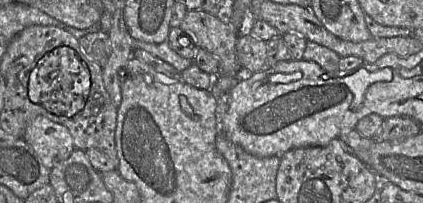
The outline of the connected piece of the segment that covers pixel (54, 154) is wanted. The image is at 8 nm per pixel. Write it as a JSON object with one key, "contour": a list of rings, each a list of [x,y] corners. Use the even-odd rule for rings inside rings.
{"contour":[[[37,116],[28,125],[22,139],[32,147],[49,169],[68,158],[75,149],[68,128],[45,116]]]}

